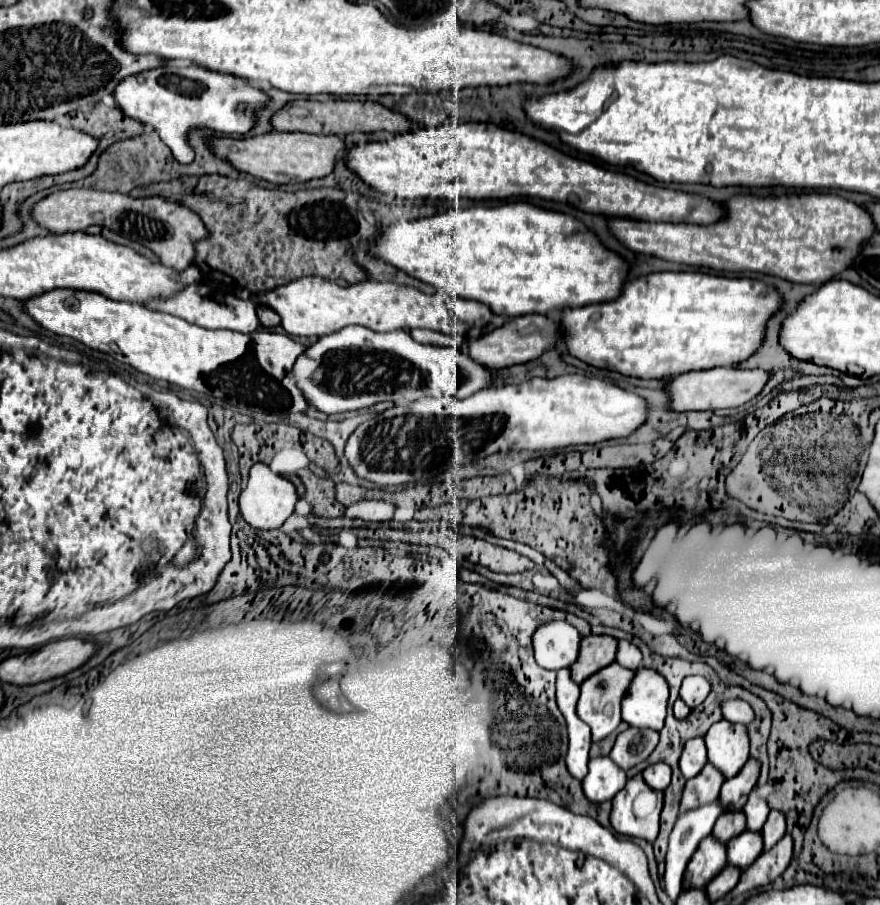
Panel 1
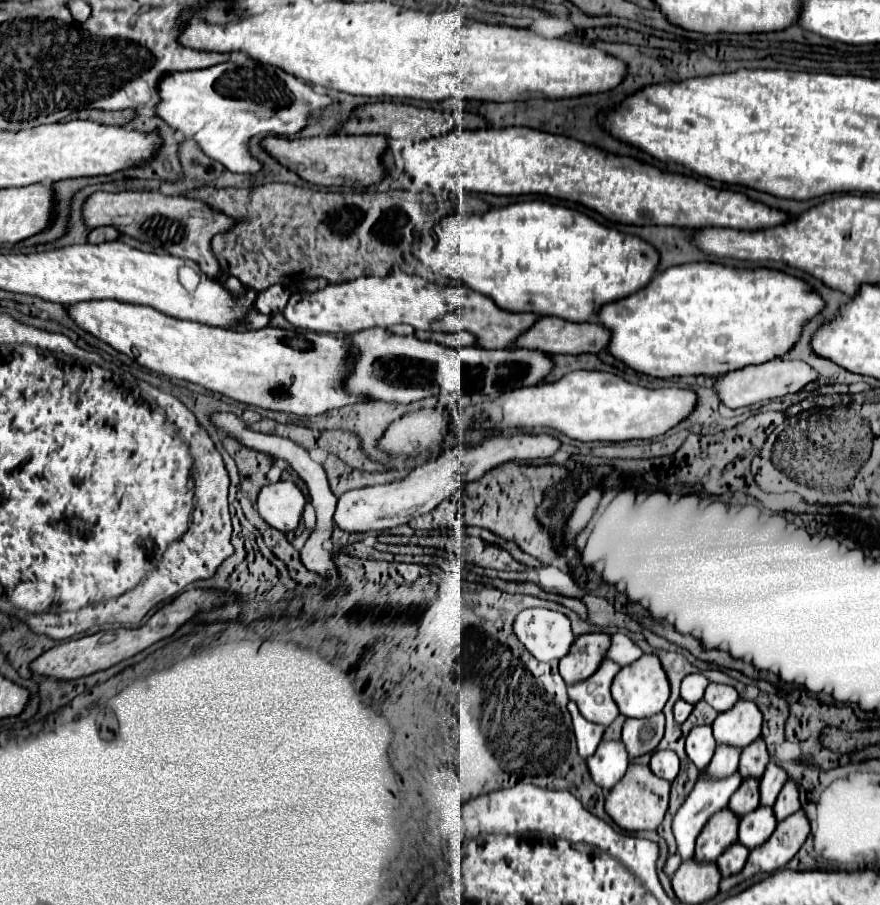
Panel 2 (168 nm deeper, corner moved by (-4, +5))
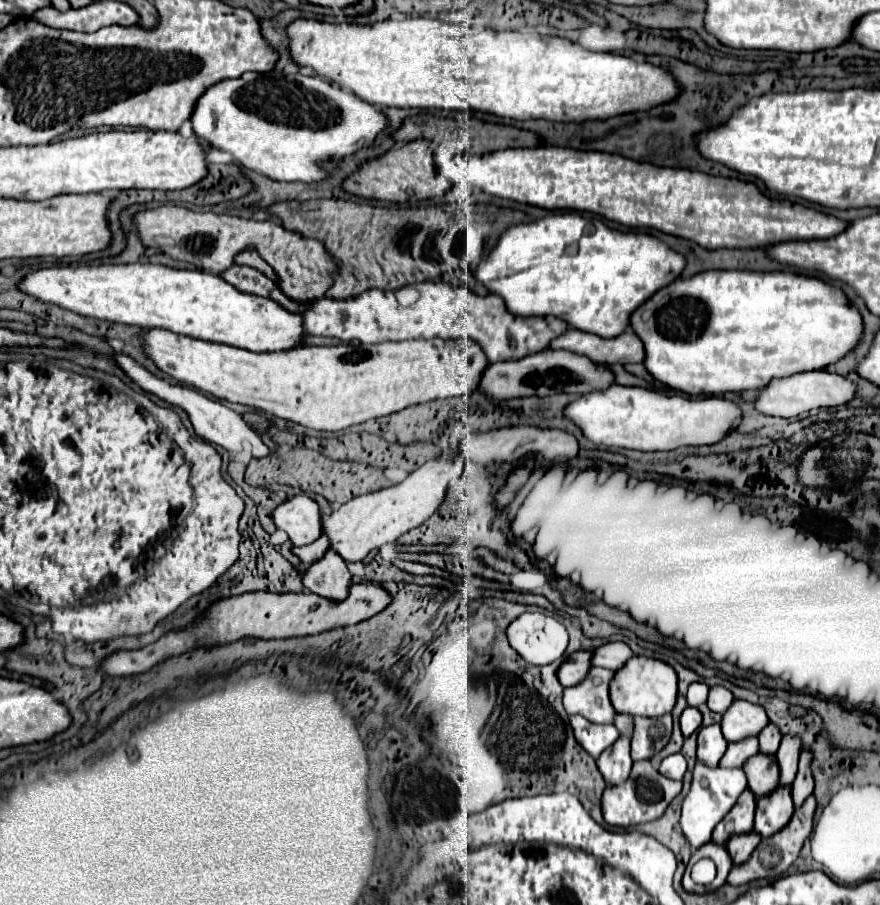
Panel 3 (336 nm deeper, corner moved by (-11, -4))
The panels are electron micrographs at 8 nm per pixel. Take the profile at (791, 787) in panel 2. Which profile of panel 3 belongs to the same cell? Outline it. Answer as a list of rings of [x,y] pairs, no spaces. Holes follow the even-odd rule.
[[[802,752],[800,764],[798,764],[798,774],[796,774],[796,780],[792,784],[794,808],[800,808],[802,802],[812,794],[812,790],[814,790],[814,778],[812,778],[812,772],[810,772],[810,754]]]

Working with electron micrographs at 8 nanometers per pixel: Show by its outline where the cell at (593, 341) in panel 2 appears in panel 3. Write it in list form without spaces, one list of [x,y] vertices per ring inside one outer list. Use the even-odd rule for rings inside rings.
[[[566,330],[562,336],[550,342],[552,350],[568,350],[590,358],[594,364],[628,364],[644,360],[644,346],[640,338],[630,330],[616,338],[600,338],[596,334]]]

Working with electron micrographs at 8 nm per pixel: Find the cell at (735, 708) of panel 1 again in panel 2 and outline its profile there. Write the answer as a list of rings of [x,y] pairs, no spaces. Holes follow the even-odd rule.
[[[709,683],[707,689],[705,689],[705,697],[703,697],[715,711],[727,711],[731,709],[739,695],[737,691],[731,687],[731,685],[721,685],[721,683]]]

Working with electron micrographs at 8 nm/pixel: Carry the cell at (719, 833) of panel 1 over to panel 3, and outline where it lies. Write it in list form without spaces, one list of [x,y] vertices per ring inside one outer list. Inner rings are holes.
[[[756,754],[744,764],[744,772],[748,778],[748,790],[756,796],[770,796],[774,788],[778,788],[778,764],[774,756]]]

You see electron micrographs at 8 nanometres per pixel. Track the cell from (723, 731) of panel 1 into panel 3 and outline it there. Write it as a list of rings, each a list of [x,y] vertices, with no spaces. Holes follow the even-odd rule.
[[[734,700],[734,704],[722,716],[720,726],[726,742],[736,742],[758,736],[766,724],[770,724],[770,720],[762,706],[750,704],[746,700]]]

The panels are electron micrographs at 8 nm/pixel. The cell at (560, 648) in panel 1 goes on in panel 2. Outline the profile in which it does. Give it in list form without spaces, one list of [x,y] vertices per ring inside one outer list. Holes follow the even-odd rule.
[[[525,609],[515,617],[513,631],[539,661],[561,659],[575,641],[569,619],[559,611]]]

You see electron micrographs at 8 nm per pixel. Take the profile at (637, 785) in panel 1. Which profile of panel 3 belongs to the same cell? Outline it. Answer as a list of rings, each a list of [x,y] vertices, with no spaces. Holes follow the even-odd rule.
[[[650,760],[634,762],[630,778],[624,784],[604,790],[604,796],[602,796],[604,820],[610,826],[620,826],[620,828],[630,828],[630,826],[658,820],[664,816],[668,804],[680,794],[680,790],[682,790],[682,782],[676,782],[676,780],[662,776],[658,770],[652,768]]]

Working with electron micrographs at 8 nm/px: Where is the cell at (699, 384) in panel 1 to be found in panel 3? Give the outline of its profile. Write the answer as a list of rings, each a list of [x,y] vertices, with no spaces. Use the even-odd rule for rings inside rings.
[[[812,370],[812,372],[794,374],[794,376],[788,376],[788,378],[770,380],[768,386],[758,390],[758,398],[752,404],[762,414],[780,416],[780,418],[794,418],[794,416],[798,416],[802,412],[808,412],[812,408],[844,404],[844,402],[854,398],[854,392],[856,392],[856,386],[850,380],[846,380],[838,374],[830,374],[826,370]]]

